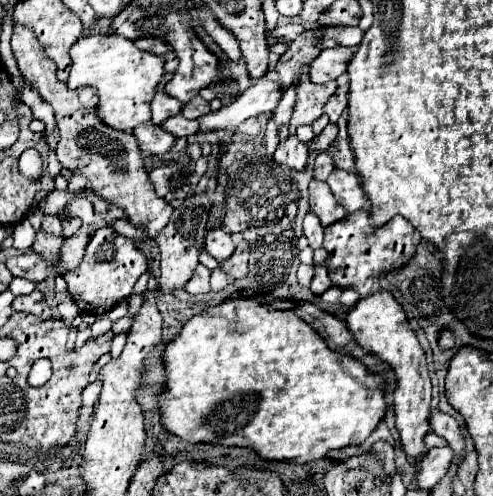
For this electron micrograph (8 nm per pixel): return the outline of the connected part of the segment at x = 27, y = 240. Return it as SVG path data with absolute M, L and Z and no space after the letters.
M23 219L19 225L15 225L13 239L15 239L13 247L19 249L19 251L27 251L33 245L33 241L35 241L35 229L31 227L31 223L27 219Z

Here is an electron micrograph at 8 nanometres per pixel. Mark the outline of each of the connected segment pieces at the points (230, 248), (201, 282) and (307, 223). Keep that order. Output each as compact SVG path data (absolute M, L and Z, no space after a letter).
M219 227L219 229L213 229L213 231L207 233L207 237L205 237L205 249L209 251L211 257L215 257L221 263L221 261L227 261L233 255L235 245L233 245L231 235L225 233Z
M197 265L193 277L189 279L189 283L185 285L185 291L191 293L191 295L199 295L199 293L209 293L211 287L209 287L209 275L211 271L203 265Z
M307 213L305 215L305 221L303 221L303 231L305 231L305 237L309 241L309 245L313 249L319 249L321 243L323 243L323 225L319 223L319 217L315 213Z

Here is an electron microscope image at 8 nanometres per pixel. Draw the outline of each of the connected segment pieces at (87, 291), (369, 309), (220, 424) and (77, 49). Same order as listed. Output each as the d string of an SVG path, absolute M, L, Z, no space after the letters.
M101 227L95 231L87 245L87 253L79 269L65 275L69 285L69 293L73 295L75 303L83 313L95 313L101 309L101 315L113 309L117 303L127 299L133 291L137 279L149 269L149 259L143 249L137 245L135 239L127 239L113 231L113 227Z
M379 291L371 297L361 299L349 313L347 313L347 327L353 333L355 341L371 355L379 357L383 363L387 363L395 371L397 387L393 391L393 407L395 407L395 425L399 431L399 439L403 445L403 451L407 453L407 459L411 463L417 463L423 455L427 455L425 447L425 435L429 433L429 405L431 405L431 379L427 373L427 361L425 353L419 347L419 341L409 327L409 321L399 307L399 303L393 299L391 293Z
M227 299L217 307L209 307L203 313L191 317L179 335L165 347L163 351L163 363L165 363L165 387L163 395L157 397L159 409L161 409L161 425L169 433L189 441L189 443L213 443L213 445L225 445L225 447L249 447L257 451L267 461L293 461L301 459L301 463L309 463L315 459L323 459L333 449L343 449L347 445L361 445L379 425L379 421L385 415L385 385L379 379L379 375L369 375L365 371L365 365L349 355L341 355L331 351L321 335L307 325L303 319L299 319L293 311L275 311L267 305L259 305L255 299Z
M93 33L81 37L69 51L71 55L71 75L69 89L95 87L99 91L99 117L113 129L133 131L137 125L151 119L151 99L157 93L159 83L163 83L163 57L147 53L135 47L133 41L119 35Z

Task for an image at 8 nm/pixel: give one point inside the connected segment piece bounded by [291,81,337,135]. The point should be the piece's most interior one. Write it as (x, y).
(310, 98)

